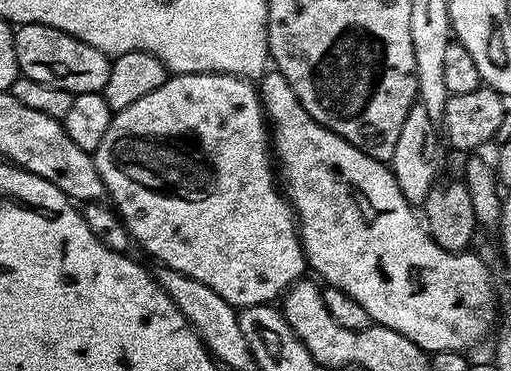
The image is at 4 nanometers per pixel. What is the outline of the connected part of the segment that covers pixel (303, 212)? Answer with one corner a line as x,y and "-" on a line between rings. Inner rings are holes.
270,72
261,79
260,97
269,125
272,127
272,154
276,159
277,169
280,171
280,186
290,205
294,207
294,213
300,223
302,250
306,254
309,269
315,270
319,274
317,277
326,286
335,286
340,288
340,292
348,292
348,296
352,296
352,300
356,300
356,304
360,304
360,308
364,308
364,312
368,312
371,323
400,332
408,340
416,343
421,350
427,352
439,350
469,351
469,346
476,345
489,332
490,325
494,322
494,282
490,279
489,268
476,255
470,254
471,252
445,250
440,248
440,244
432,241
430,234
426,231
423,219
419,217
415,207
401,192
400,184
397,183
391,167
387,163
378,162
372,156
360,152
360,148
356,148
339,134
334,134
328,128
324,128
315,118
311,118
310,113
300,104
296,92
292,92
292,84
288,84
288,80
284,80
282,74

